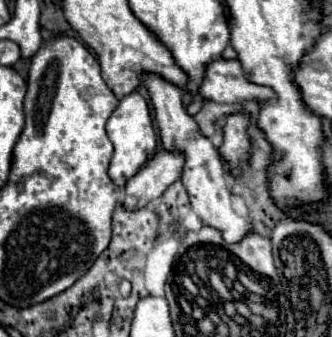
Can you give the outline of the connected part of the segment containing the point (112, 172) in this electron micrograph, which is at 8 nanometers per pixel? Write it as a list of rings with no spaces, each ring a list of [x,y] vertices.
[[[132,92],[126,98],[122,98],[118,108],[108,118],[106,132],[114,144],[114,154],[110,160],[108,176],[112,178],[114,184],[124,186],[126,180],[132,178],[154,156],[154,150],[156,150],[156,132],[154,132],[147,101],[138,92]]]

